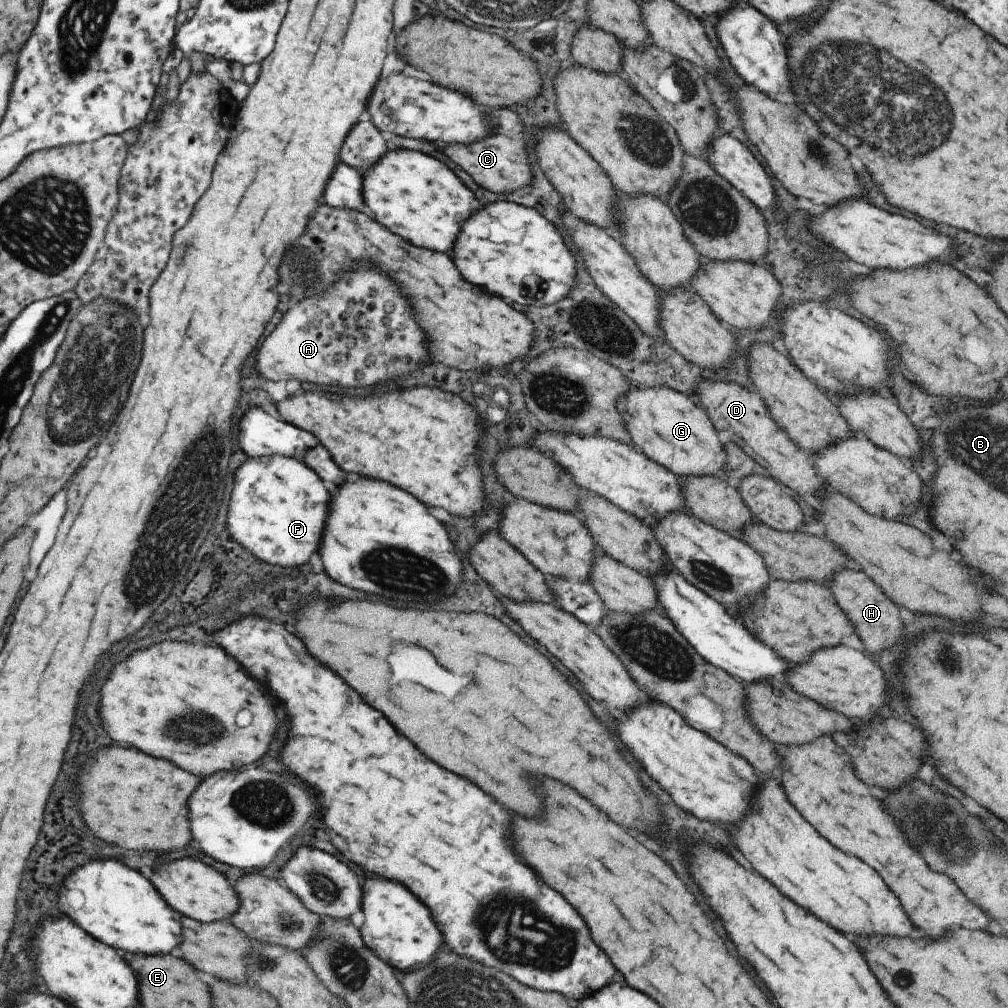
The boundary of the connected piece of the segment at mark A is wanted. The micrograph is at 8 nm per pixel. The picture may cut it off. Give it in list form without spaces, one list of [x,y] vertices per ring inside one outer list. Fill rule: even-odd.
[[[362,263],[354,271],[338,273],[338,280],[325,291],[307,296],[288,307],[283,320],[259,346],[255,354],[255,370],[267,380],[291,380],[295,376],[295,380],[299,382],[309,380],[311,384],[319,386],[333,384],[341,388],[369,388],[375,384],[383,384],[387,378],[401,376],[403,372],[413,370],[421,364],[421,356],[427,354],[427,350],[421,348],[421,334],[422,330],[414,321],[414,312],[406,297],[402,296],[400,290],[385,275]],[[405,354],[411,356],[409,366],[405,362]]]

